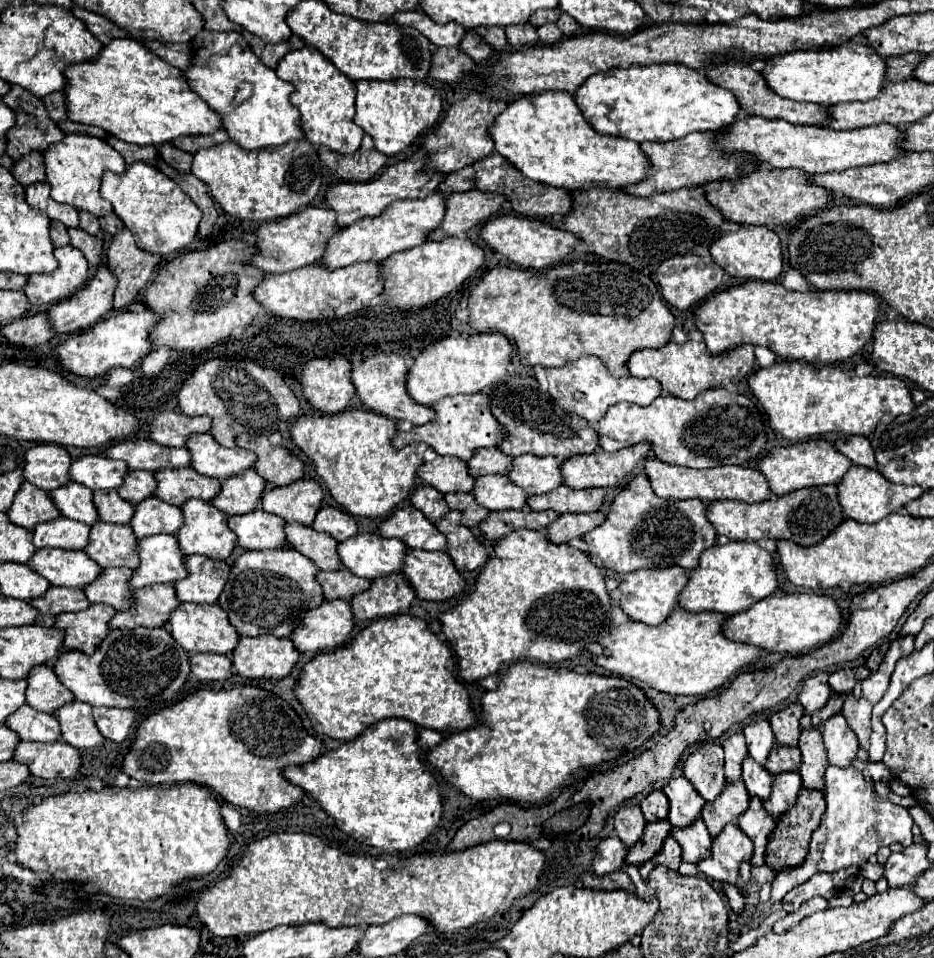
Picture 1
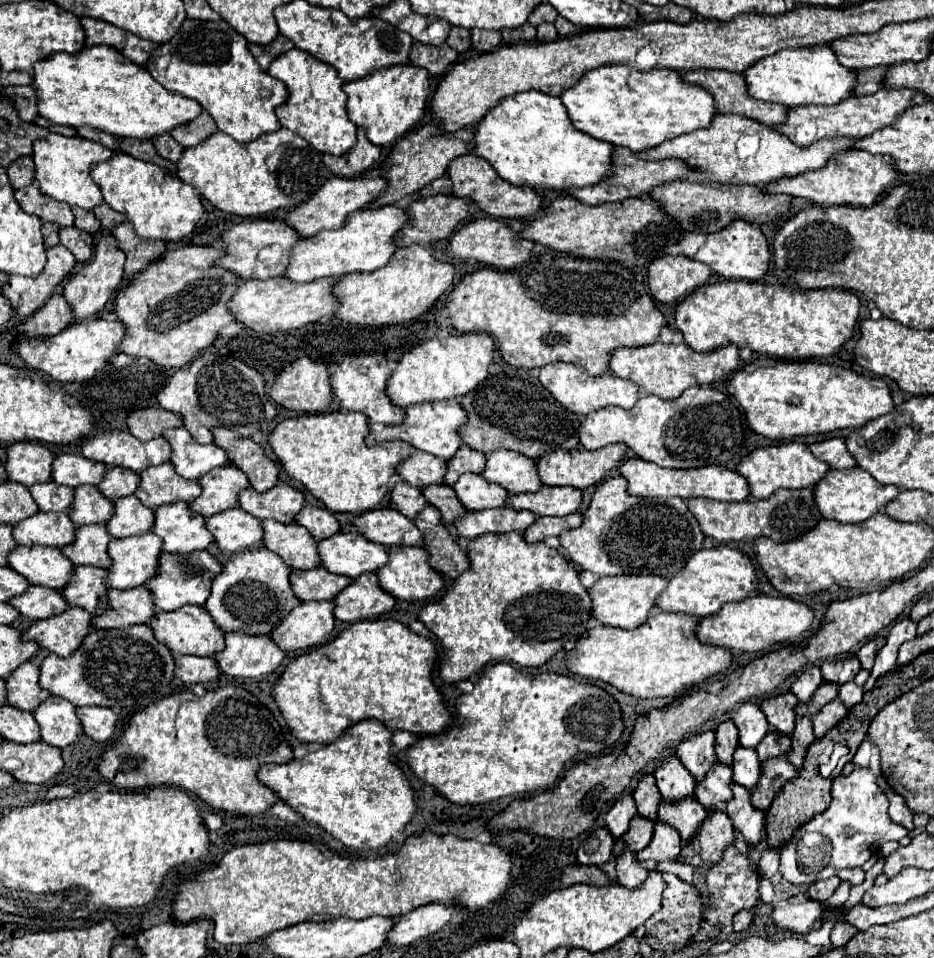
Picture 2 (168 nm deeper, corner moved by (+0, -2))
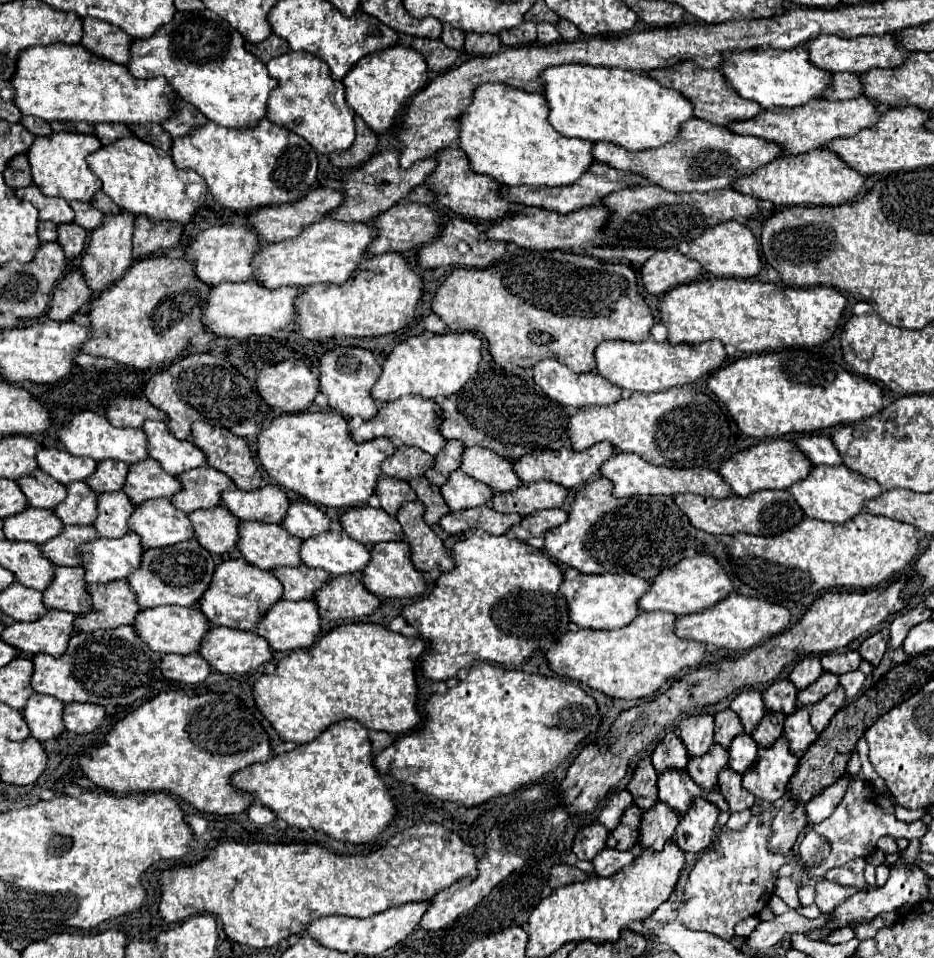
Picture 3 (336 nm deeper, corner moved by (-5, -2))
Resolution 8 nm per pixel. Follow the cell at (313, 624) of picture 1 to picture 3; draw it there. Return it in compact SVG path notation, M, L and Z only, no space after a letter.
M280 600L266 612L258 630L274 650L304 650L320 638L318 606L312 600Z

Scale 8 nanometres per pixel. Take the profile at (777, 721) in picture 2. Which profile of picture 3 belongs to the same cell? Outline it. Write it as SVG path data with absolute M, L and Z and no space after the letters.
M778 680L764 690L762 698L770 712L782 712L788 716L796 710L796 694L798 690L794 688L794 684L790 684L790 680Z

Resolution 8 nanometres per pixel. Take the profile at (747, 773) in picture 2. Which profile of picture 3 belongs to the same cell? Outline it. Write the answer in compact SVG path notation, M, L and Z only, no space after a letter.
M738 734L732 744L730 744L730 760L728 760L728 766L732 770L736 770L738 774L746 774L750 770L750 766L756 762L758 758L758 746L754 744L752 736L748 734Z

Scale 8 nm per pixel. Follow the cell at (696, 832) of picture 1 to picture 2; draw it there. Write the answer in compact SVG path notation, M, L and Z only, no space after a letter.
M685 796L677 802L665 802L659 804L659 820L671 824L679 830L683 842L693 838L693 832L701 826L701 820L705 820L705 806L697 802L695 796Z

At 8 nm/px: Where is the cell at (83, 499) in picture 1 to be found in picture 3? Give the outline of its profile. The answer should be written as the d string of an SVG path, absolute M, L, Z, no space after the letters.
M42 470L32 472L30 476L24 476L18 480L22 492L26 494L26 500L34 508L56 508L60 500L66 498L66 486L58 484L54 478L46 476Z

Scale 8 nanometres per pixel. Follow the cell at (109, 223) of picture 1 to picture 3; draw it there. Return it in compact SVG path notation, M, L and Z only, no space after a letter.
M100 190L96 196L94 196L94 200L92 200L92 204L94 204L94 208L98 208L100 212L104 212L106 216L116 216L118 212L120 212L120 208Z

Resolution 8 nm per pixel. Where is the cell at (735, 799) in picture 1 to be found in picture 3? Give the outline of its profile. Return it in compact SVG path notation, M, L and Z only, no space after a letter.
M714 744L708 754L690 758L688 762L688 774L690 778L706 790L718 788L718 772L728 768L728 752L720 748L720 744Z

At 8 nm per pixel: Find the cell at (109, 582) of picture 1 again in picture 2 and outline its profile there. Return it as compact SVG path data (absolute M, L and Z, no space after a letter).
M77 566L73 570L69 584L61 590L61 596L67 600L69 606L83 608L91 616L95 616L95 610L105 610L105 606L101 604L101 598L105 598L107 592L103 580L105 570L93 566Z

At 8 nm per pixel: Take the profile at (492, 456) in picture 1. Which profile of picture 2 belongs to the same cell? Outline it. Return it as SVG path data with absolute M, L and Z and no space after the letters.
M461 444L459 450L455 452L455 456L451 460L447 460L447 472L443 476L443 482L447 486L453 486L457 482L457 478L465 472L479 474L483 464L485 464L485 454L471 450L467 444Z

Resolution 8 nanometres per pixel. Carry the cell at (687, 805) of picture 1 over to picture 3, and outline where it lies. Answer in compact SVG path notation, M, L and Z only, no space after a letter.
M668 732L656 746L652 754L652 764L656 772L666 772L666 770L686 770L688 764L688 752L682 748L680 738L674 732Z

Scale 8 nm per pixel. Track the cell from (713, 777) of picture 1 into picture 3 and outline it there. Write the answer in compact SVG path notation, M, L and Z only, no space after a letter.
M708 714L684 718L680 722L680 740L692 758L704 756L714 744L714 718Z

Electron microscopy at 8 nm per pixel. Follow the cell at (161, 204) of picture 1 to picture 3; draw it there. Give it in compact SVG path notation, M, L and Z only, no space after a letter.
M138 138L116 140L114 144L90 154L86 162L102 180L102 190L106 196L110 196L122 210L144 214L152 222L176 222L184 226L192 220L206 198L208 186L202 176L192 170L178 170L172 156Z

